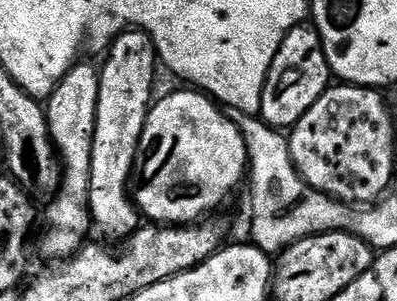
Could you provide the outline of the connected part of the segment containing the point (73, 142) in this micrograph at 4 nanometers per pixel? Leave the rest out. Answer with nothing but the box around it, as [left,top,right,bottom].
[43,63,99,259]

